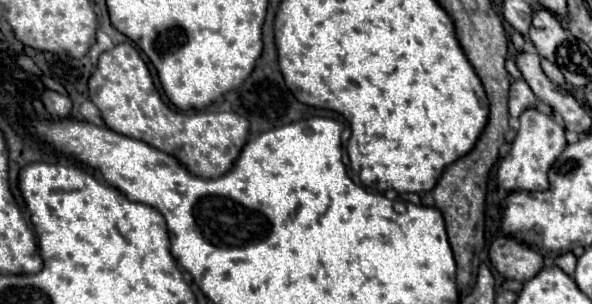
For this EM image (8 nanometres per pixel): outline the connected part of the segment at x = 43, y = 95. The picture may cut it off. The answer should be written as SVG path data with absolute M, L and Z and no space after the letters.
M40 90L40 100L42 100L42 104L48 108L48 112L50 112L52 116L58 116L58 118L70 116L72 102L70 102L68 96L58 94L58 92L54 92L54 90Z

